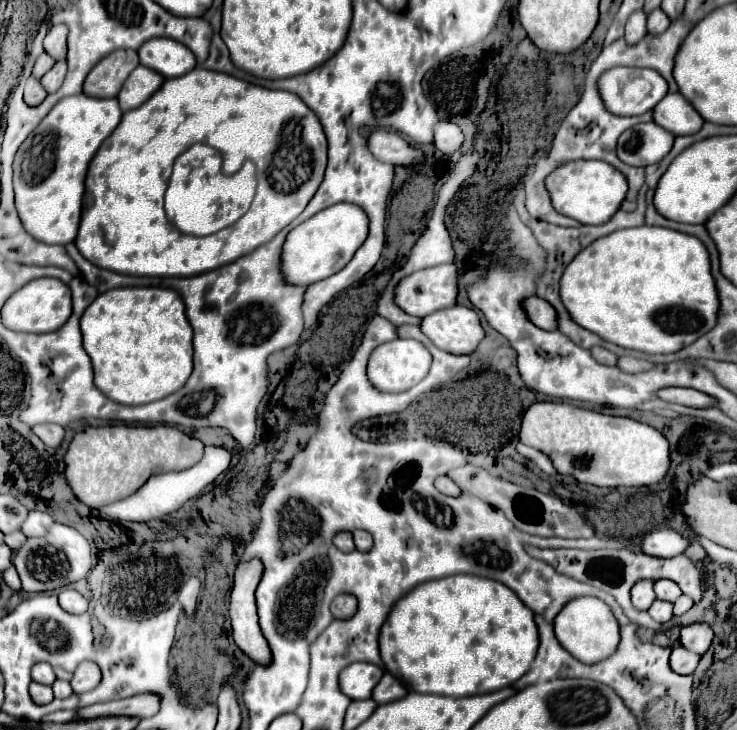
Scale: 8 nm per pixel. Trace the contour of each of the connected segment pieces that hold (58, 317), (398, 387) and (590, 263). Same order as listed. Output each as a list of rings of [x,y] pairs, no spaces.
[[[38,278],[16,290],[2,306],[2,324],[14,332],[48,332],[58,330],[72,314],[68,286],[58,278]]]
[[[396,338],[388,344],[380,344],[372,354],[368,362],[368,380],[376,386],[380,392],[404,392],[412,386],[416,386],[430,370],[432,356],[418,340],[402,340]]]
[[[660,226],[616,230],[586,246],[560,278],[560,298],[574,322],[606,342],[648,354],[670,354],[716,326],[718,292],[704,244]]]

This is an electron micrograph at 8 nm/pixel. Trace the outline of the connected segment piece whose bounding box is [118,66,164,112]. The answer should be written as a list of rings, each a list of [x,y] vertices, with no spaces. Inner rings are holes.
[[[138,66],[124,82],[120,94],[118,94],[118,102],[122,112],[134,110],[136,106],[144,104],[164,82],[164,78],[160,74],[156,74],[154,70],[148,70],[146,66]]]

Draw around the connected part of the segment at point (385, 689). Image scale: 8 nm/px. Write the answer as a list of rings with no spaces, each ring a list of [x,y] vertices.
[[[384,674],[384,678],[376,684],[376,690],[372,692],[372,698],[376,704],[388,704],[394,700],[400,700],[406,696],[406,688],[400,680],[396,680],[392,674]]]

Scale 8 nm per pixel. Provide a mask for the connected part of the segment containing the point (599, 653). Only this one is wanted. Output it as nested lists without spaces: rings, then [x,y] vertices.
[[[594,596],[574,598],[572,602],[566,602],[560,614],[556,614],[554,618],[554,632],[558,642],[584,664],[594,664],[608,658],[620,642],[620,628],[616,618],[612,616],[610,608]]]

